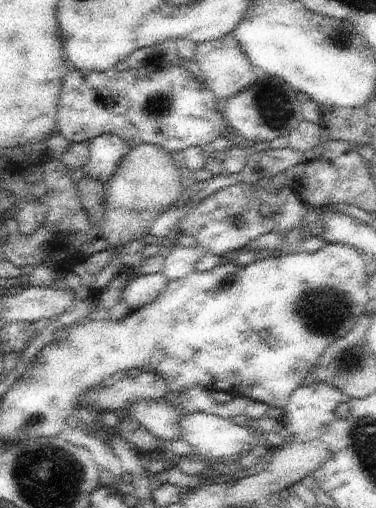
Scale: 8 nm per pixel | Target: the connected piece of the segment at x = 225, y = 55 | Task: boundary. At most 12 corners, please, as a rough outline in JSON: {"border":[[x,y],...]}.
{"border":[[232,33],[198,43],[192,65],[227,100],[258,72]]}

